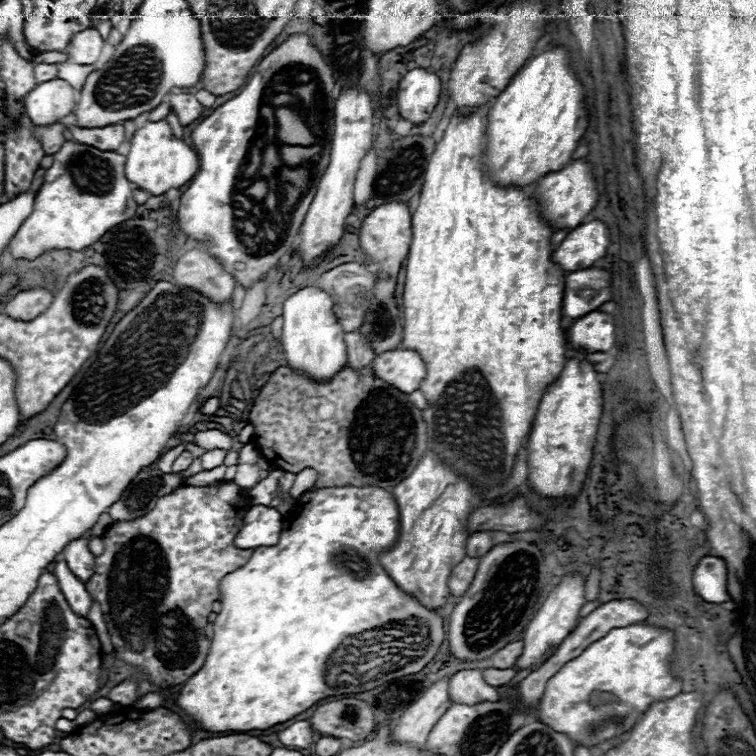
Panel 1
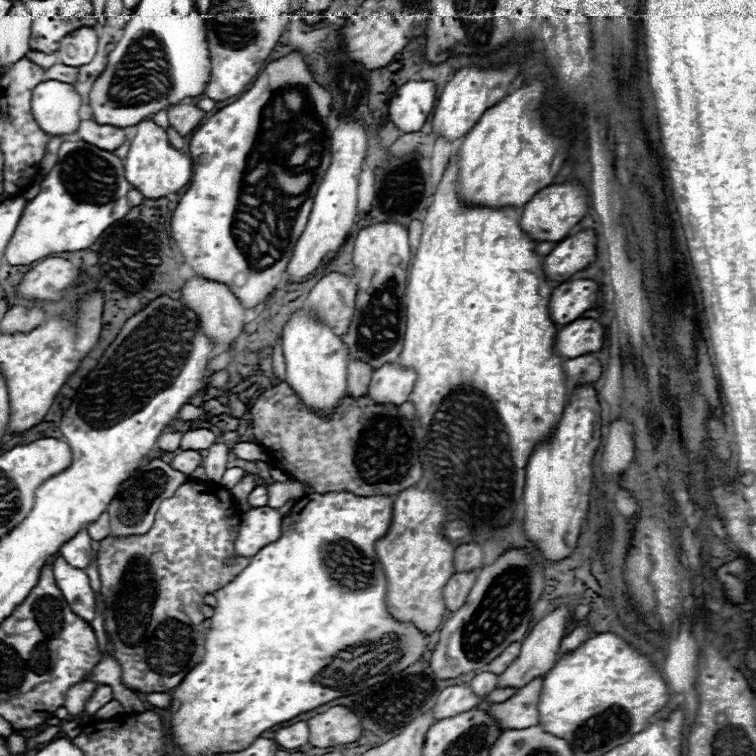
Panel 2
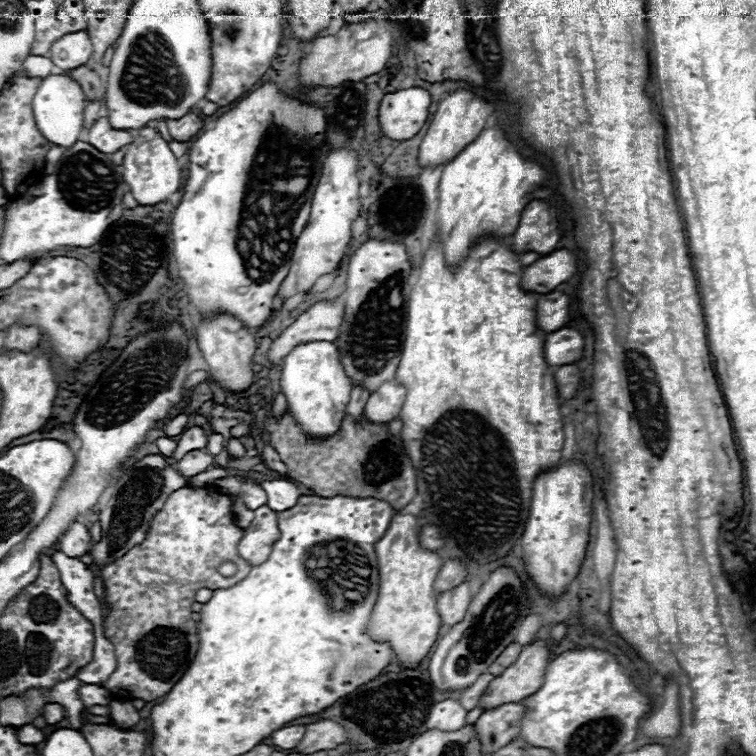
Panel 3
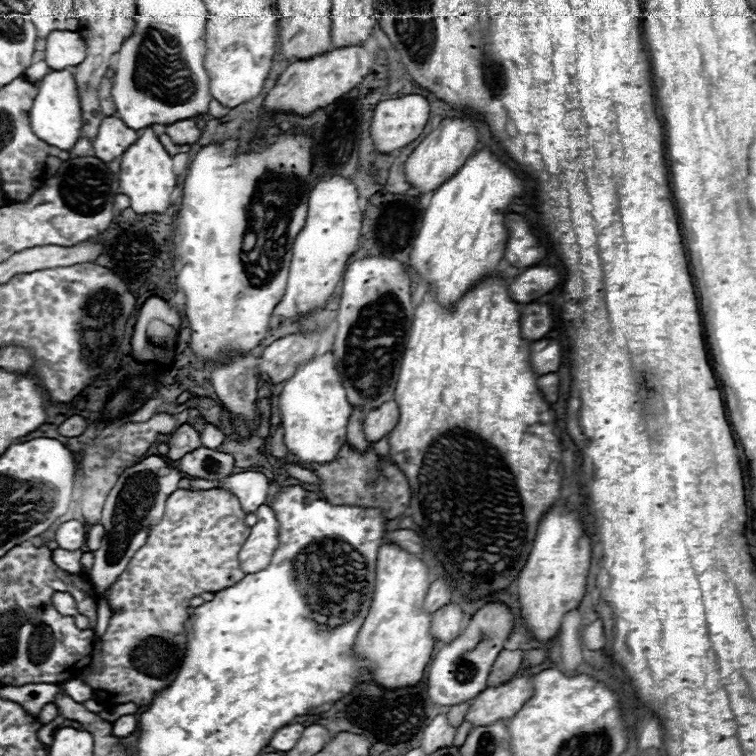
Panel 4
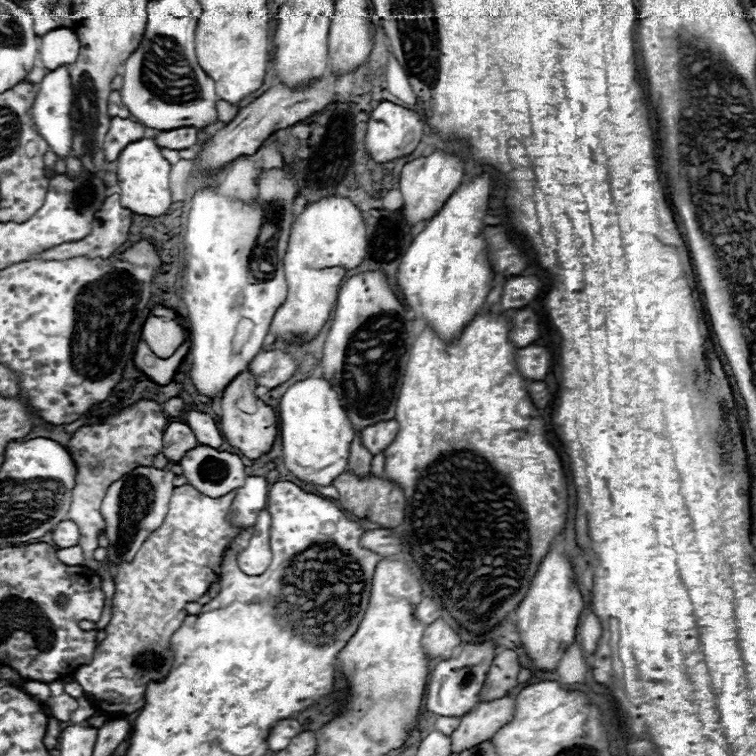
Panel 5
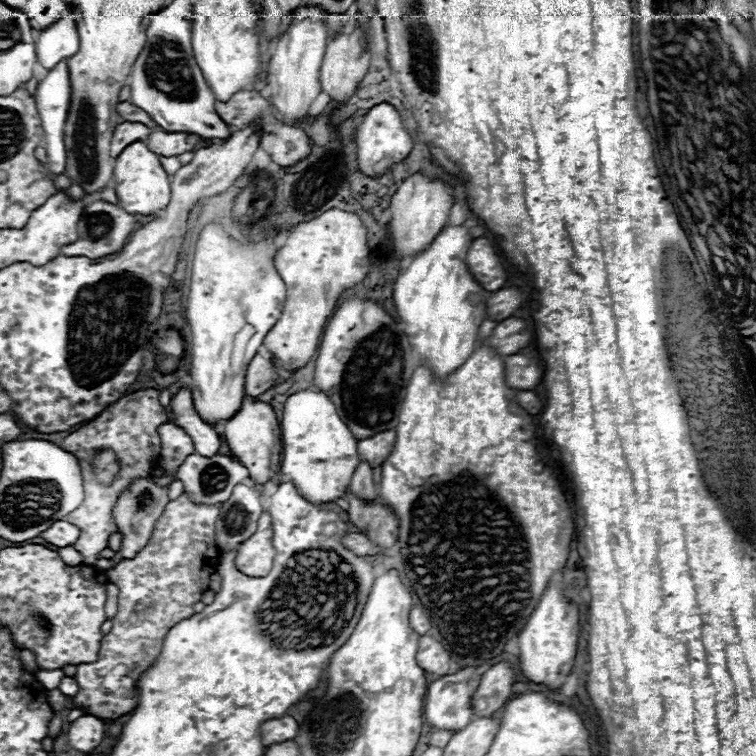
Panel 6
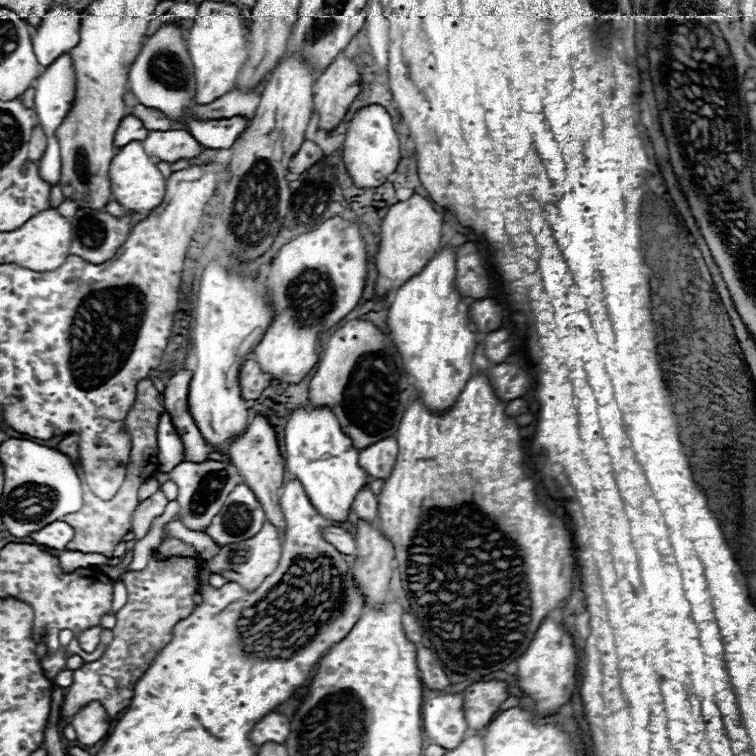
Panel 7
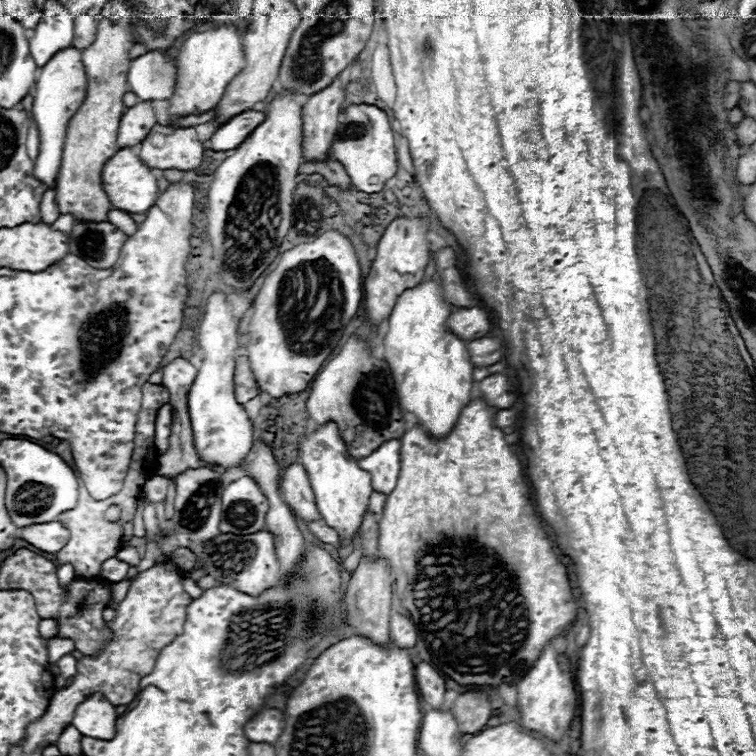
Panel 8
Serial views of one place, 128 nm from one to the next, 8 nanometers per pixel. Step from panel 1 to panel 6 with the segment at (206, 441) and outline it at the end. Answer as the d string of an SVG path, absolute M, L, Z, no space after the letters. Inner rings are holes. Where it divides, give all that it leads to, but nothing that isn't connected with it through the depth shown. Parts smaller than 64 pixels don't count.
M166 422L158 428L160 440L162 440L162 452L160 452L160 468L164 468L166 474L176 474L178 466L194 454L194 444L190 436L178 428L172 422Z

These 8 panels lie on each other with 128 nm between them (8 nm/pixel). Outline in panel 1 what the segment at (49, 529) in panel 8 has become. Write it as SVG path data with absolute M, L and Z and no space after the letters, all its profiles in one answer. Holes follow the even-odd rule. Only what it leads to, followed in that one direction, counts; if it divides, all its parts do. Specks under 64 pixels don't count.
M82 536L78 540L72 540L60 554L60 558L68 564L68 568L82 580L88 582L94 574L94 556L88 550L88 538Z

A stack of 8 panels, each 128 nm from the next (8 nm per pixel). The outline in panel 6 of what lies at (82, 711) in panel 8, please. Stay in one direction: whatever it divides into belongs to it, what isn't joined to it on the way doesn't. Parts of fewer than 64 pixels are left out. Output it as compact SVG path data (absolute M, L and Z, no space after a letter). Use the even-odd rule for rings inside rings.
M84 714L68 728L68 744L78 752L92 752L100 746L106 732L106 722L98 716Z

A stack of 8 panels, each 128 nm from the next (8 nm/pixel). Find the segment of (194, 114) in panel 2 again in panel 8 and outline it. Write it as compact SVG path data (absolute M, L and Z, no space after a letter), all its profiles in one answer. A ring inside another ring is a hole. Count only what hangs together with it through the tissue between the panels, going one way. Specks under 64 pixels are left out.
M156 124L132 151L148 168L158 170L194 170L202 164L204 148L194 128L170 128Z

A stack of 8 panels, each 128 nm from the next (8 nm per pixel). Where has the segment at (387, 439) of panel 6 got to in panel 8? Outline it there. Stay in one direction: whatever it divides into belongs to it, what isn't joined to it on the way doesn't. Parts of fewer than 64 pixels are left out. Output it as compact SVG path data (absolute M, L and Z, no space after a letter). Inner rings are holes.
M388 440L370 456L362 458L358 466L372 476L372 488L382 494L390 494L396 488L398 472L400 472L400 442Z

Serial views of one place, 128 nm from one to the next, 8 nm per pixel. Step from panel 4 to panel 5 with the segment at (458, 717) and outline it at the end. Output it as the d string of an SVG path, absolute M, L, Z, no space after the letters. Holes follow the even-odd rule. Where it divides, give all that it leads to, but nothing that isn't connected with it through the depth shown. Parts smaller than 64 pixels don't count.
M440 716L440 718L436 720L436 726L434 726L434 728L436 728L438 732L450 736L450 734L458 728L458 724L460 724L458 718L444 718L444 716Z

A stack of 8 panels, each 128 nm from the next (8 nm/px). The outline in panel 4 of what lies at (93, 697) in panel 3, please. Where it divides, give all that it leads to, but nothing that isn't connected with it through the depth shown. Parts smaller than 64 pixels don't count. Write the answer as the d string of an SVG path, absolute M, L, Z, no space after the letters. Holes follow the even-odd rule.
M78 678L68 680L66 684L62 684L62 688L76 702L86 702L86 700L92 698L92 688L86 686L86 684L82 684L82 680L78 680Z

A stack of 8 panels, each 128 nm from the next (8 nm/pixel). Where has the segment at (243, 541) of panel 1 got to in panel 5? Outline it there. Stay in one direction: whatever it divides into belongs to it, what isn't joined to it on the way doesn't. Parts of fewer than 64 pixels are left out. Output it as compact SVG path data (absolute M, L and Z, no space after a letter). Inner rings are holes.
M262 510L258 514L258 520L254 524L254 534L250 538L250 544L238 554L238 566L248 576L262 574L270 562L272 562L272 550L270 550L270 512Z

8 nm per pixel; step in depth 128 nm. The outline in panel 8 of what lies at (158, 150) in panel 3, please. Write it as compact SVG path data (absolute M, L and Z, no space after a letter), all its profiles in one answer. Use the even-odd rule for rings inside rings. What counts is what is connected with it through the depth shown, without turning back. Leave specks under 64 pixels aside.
M122 148L102 166L102 186L104 186L104 192L106 192L108 200L112 202L112 206L118 210L130 212L130 214L150 210L156 204L156 198L160 194L158 182L152 176L152 170L130 148Z

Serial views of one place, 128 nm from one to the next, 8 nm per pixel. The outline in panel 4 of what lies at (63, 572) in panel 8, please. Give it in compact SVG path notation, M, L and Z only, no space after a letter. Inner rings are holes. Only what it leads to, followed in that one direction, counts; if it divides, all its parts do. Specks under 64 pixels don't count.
M58 548L58 550L54 550L54 562L70 574L78 574L78 572L82 572L82 566L80 566L82 554L84 554L82 550L62 550L62 548Z

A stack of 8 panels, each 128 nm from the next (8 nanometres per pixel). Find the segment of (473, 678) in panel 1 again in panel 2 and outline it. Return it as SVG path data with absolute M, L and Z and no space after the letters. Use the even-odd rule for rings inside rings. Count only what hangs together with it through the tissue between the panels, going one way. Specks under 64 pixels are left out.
M468 684L448 686L438 696L438 702L434 706L434 720L444 720L444 718L456 716L460 712L468 712L474 706L478 706L480 702L482 702L482 698L472 694Z

